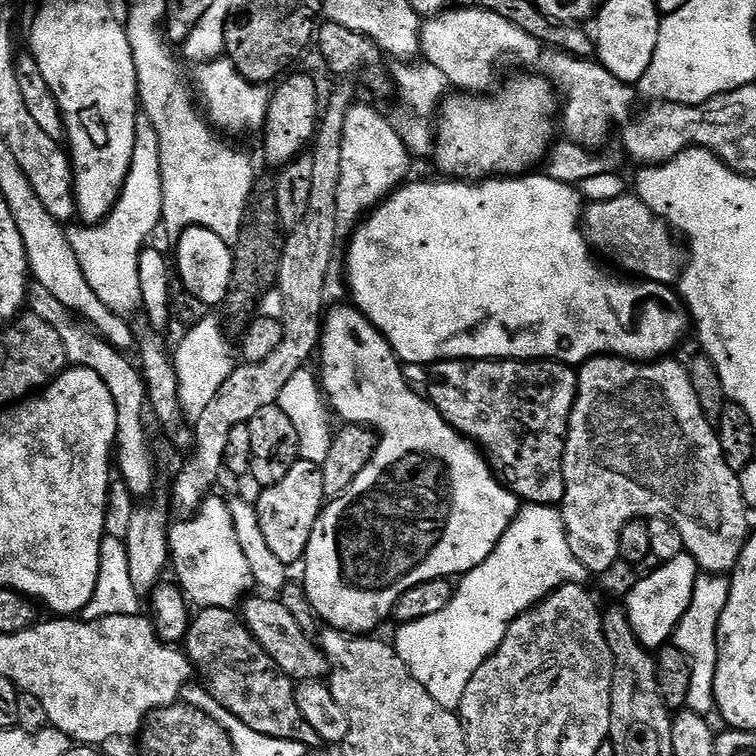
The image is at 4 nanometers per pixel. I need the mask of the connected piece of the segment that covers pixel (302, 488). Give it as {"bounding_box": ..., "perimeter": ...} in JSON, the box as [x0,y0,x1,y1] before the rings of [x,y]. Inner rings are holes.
{"bounding_box":[254,459,326,566],"perimeter":[[[299,459],[294,466],[290,466],[282,482],[263,489],[259,494],[261,496],[255,497],[254,503],[258,522],[261,523],[270,549],[278,554],[278,558],[287,566],[299,565],[306,554],[310,534],[314,534],[314,526],[326,507],[320,465]]]}

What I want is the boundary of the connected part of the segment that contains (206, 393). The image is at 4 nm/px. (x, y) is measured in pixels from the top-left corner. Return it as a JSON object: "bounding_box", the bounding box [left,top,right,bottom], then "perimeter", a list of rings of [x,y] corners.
{"bounding_box":[174,324,238,417],"perimeter":[[[221,324],[194,325],[181,338],[180,345],[174,348],[178,394],[185,417],[200,416],[202,410],[206,410],[206,406],[210,406],[210,402],[214,402],[214,394],[218,394],[222,382],[226,382],[226,378],[230,378],[230,374],[238,366],[238,356],[234,351],[234,344],[228,341],[228,336],[224,333],[225,325]]]}

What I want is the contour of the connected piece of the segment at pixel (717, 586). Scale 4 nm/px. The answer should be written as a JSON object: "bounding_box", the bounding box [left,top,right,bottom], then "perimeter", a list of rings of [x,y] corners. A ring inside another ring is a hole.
{"bounding_box":[674,574,731,717],"perimeter":[[[702,574],[694,582],[694,598],[690,598],[690,607],[682,614],[682,622],[678,622],[674,642],[686,658],[690,658],[690,694],[687,711],[699,716],[711,717],[716,712],[714,698],[714,674],[718,666],[718,622],[722,618],[722,610],[726,610],[726,602],[730,598],[731,579],[724,574]]]}

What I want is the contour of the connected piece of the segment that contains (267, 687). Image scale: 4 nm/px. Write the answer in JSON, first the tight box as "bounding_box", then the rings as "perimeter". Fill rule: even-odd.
{"bounding_box":[186,608,321,750],"perimeter":[[[200,608],[191,617],[186,637],[188,659],[201,676],[203,687],[234,718],[246,722],[250,730],[266,734],[270,738],[286,738],[290,742],[302,742],[309,750],[321,747],[318,734],[310,722],[302,718],[296,701],[296,684],[262,650],[252,631],[231,608]],[[188,644],[188,645],[187,645]]]}

